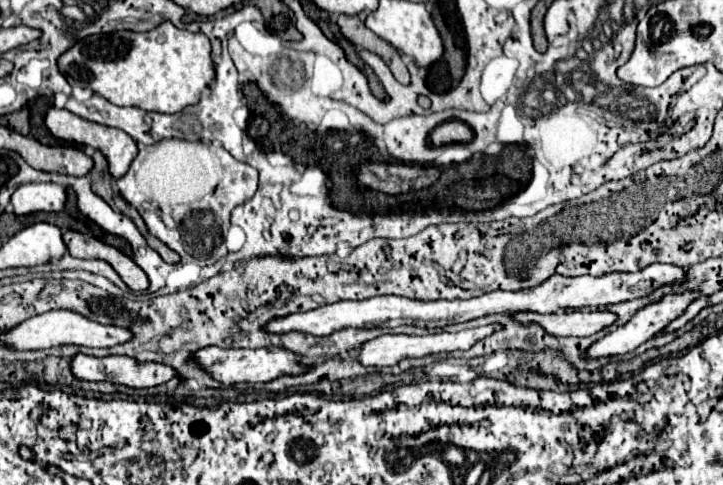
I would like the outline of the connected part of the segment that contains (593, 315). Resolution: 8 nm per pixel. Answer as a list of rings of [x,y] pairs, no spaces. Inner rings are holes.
[[[607,309],[601,311],[559,311],[551,315],[539,315],[539,313],[515,313],[513,315],[521,323],[539,323],[547,333],[557,335],[557,337],[585,337],[601,331],[603,327],[609,327],[615,323],[615,315],[609,313]]]

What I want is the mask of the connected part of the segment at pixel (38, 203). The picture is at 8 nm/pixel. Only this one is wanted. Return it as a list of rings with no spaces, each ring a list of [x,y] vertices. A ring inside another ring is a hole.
[[[27,183],[19,185],[11,195],[15,215],[29,215],[39,211],[61,211],[65,205],[65,189],[55,183]]]

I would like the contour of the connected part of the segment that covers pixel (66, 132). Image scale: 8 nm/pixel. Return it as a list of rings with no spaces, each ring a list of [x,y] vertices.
[[[51,107],[47,111],[45,125],[49,127],[53,137],[57,137],[57,139],[63,139],[63,141],[69,141],[69,143],[77,143],[77,145],[89,145],[89,147],[99,149],[109,161],[109,171],[111,171],[113,179],[123,177],[127,173],[131,161],[137,157],[137,145],[125,131],[115,129],[115,127],[107,127],[107,125],[99,125],[99,123],[93,123],[93,121],[87,121],[87,119],[81,119],[79,115],[71,113],[67,109]]]

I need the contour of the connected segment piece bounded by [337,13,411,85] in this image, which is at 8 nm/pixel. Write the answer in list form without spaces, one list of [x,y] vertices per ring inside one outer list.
[[[339,15],[337,25],[341,27],[341,33],[357,47],[357,49],[369,49],[373,53],[377,53],[379,57],[383,57],[383,61],[389,65],[389,69],[393,71],[395,79],[403,85],[409,85],[409,71],[407,65],[401,61],[401,53],[389,45],[385,39],[377,37],[371,29],[365,27],[365,17],[361,15]]]

